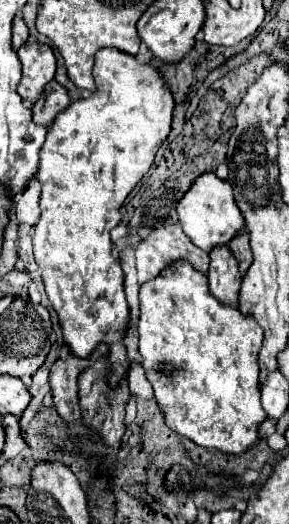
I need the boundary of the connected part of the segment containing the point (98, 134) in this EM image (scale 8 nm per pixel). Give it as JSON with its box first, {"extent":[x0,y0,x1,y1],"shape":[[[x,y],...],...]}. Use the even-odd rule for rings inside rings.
{"extent":[33,49,173,387],"shape":[[[99,49],[95,55],[95,83],[97,91],[87,97],[73,101],[61,111],[47,131],[47,139],[41,149],[41,165],[37,177],[41,181],[41,219],[33,233],[33,257],[41,269],[47,297],[59,315],[63,341],[69,353],[85,359],[101,343],[107,345],[109,359],[109,387],[117,387],[129,371],[129,357],[125,349],[125,333],[129,329],[129,305],[123,291],[121,261],[111,257],[109,231],[121,221],[121,205],[131,189],[153,165],[153,157],[161,143],[171,131],[173,95],[159,77],[159,73],[147,63],[131,63],[133,55],[119,49]]]}

